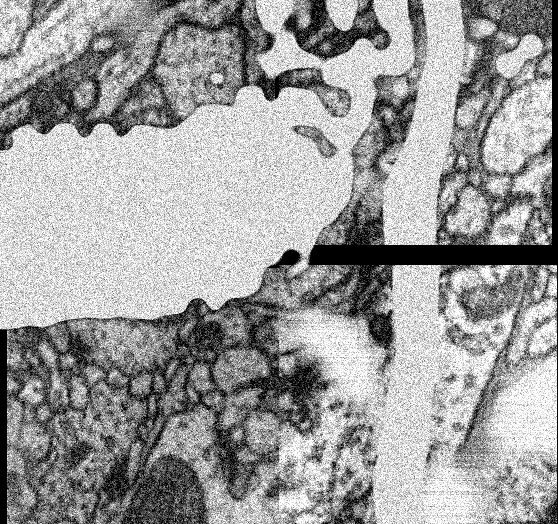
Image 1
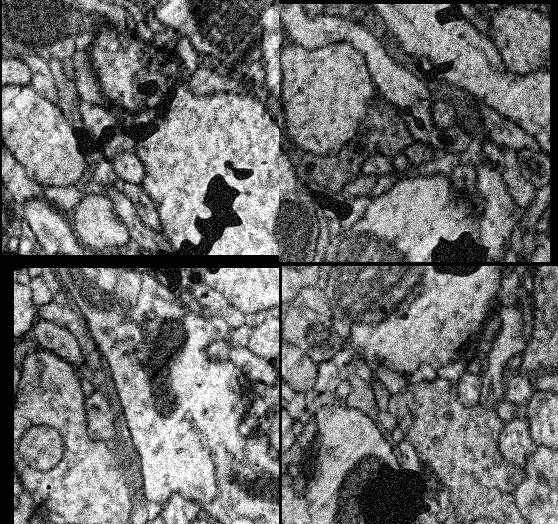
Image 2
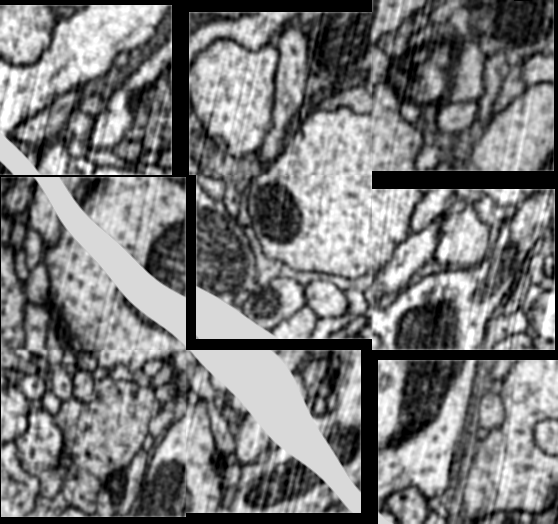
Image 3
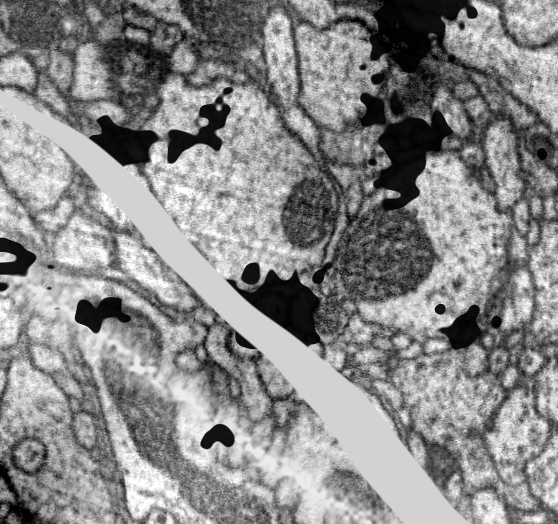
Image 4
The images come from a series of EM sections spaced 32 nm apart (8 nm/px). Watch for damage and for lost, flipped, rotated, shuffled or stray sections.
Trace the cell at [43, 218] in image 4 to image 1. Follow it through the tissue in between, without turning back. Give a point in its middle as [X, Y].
[495, 187]

